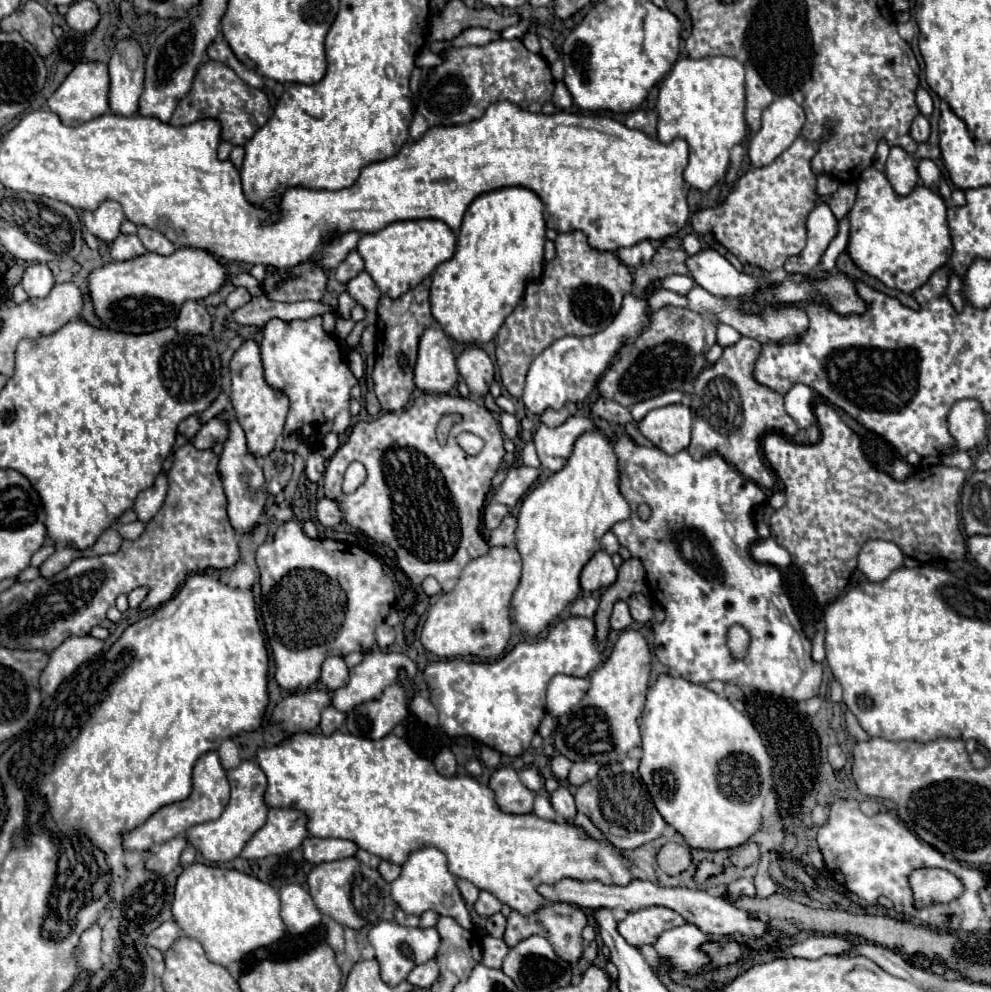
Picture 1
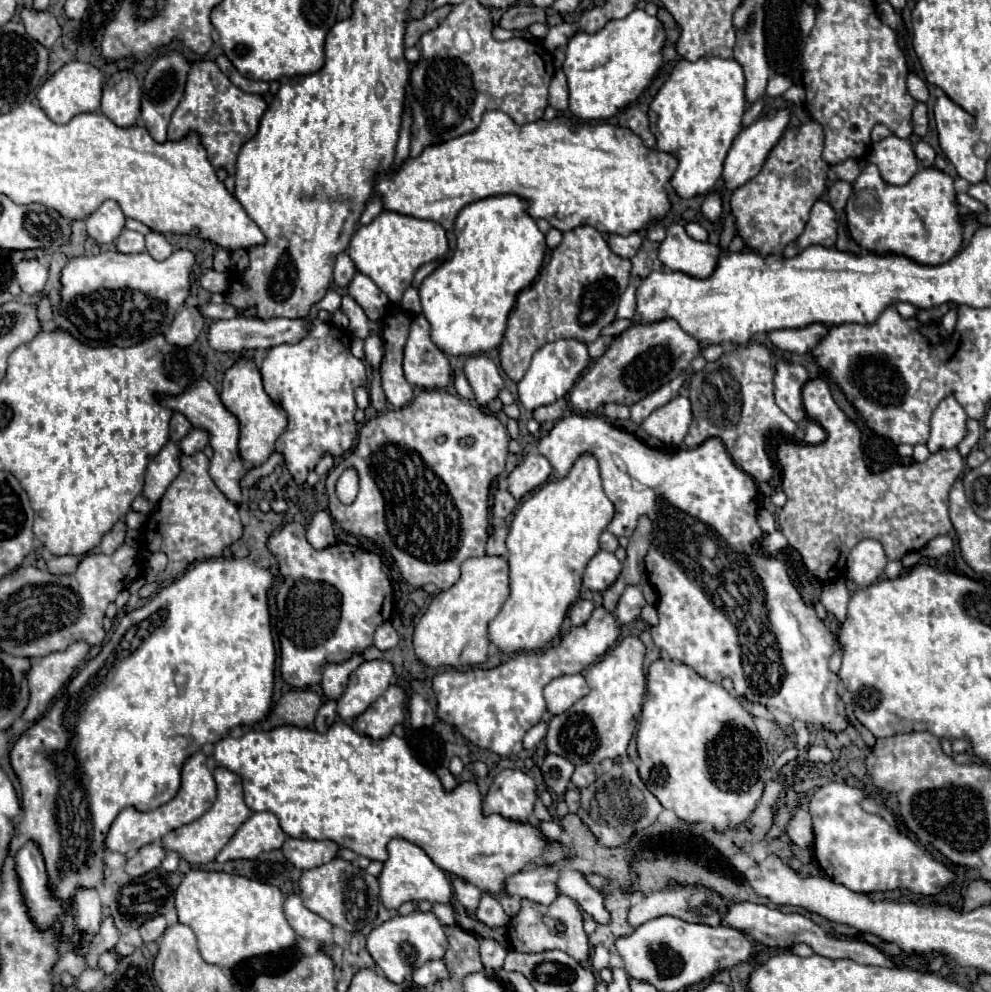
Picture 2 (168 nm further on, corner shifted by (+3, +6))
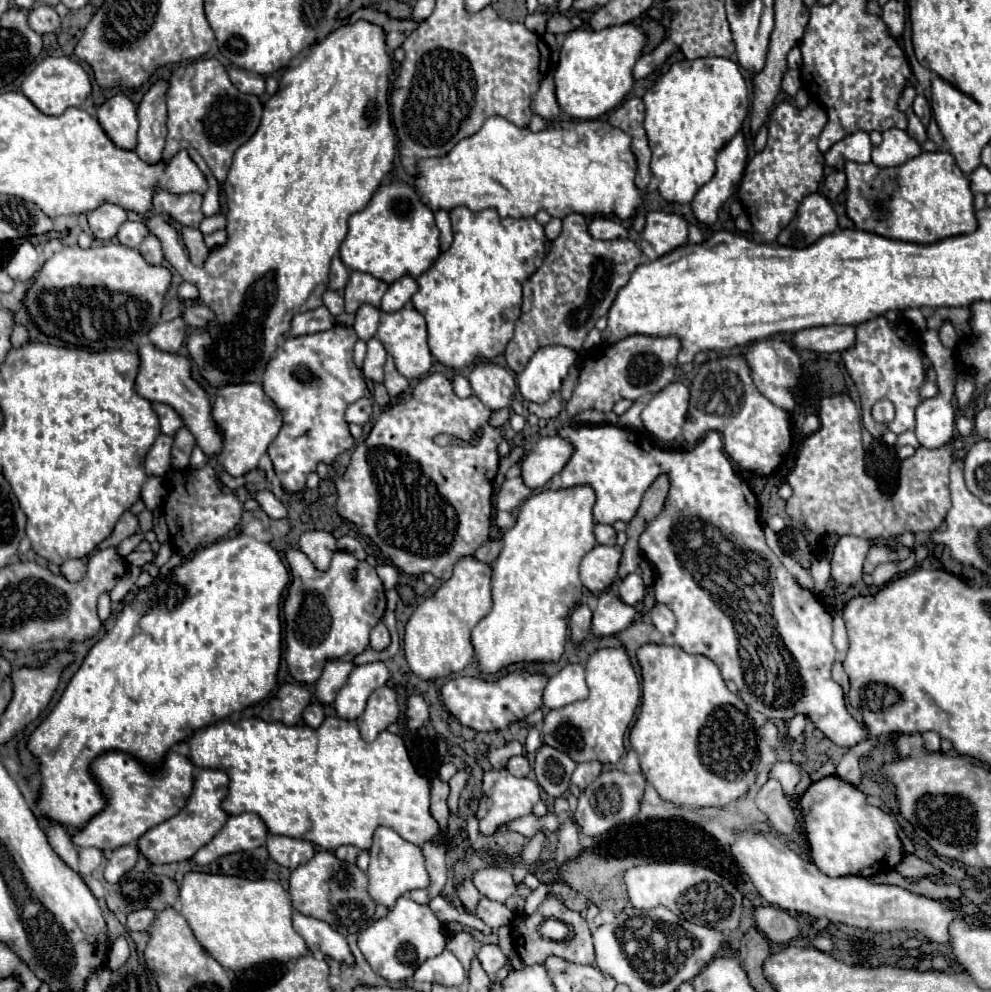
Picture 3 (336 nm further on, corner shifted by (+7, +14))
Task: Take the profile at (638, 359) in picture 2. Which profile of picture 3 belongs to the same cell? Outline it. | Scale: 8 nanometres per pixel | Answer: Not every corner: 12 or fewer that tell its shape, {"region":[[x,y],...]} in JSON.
{"region":[[632,334],[584,364],[570,416],[660,392],[680,338]]}

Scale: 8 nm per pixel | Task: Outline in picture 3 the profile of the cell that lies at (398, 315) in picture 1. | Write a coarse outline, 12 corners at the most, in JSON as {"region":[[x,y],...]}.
{"region":[[392,356],[386,358],[384,386],[390,396],[408,388],[408,380],[396,370]]}

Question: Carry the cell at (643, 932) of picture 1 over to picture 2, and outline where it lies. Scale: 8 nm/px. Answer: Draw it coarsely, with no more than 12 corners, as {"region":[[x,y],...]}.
{"region":[[674,884],[644,896],[628,922],[658,916],[722,926],[726,900],[698,884]]}

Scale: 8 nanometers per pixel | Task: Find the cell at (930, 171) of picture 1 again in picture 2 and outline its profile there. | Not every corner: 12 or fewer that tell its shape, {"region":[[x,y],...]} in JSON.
{"region":[[920,140],[914,146],[922,166],[934,166],[934,150]]}

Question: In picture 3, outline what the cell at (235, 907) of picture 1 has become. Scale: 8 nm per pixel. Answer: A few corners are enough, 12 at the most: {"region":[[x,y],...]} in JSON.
{"region":[[188,872],[180,914],[224,968],[308,954],[274,880]]}

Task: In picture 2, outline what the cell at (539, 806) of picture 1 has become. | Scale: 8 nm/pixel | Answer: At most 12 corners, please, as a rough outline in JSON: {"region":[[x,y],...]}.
{"region":[[554,820],[542,822],[540,832],[548,842],[562,842],[562,830]]}

